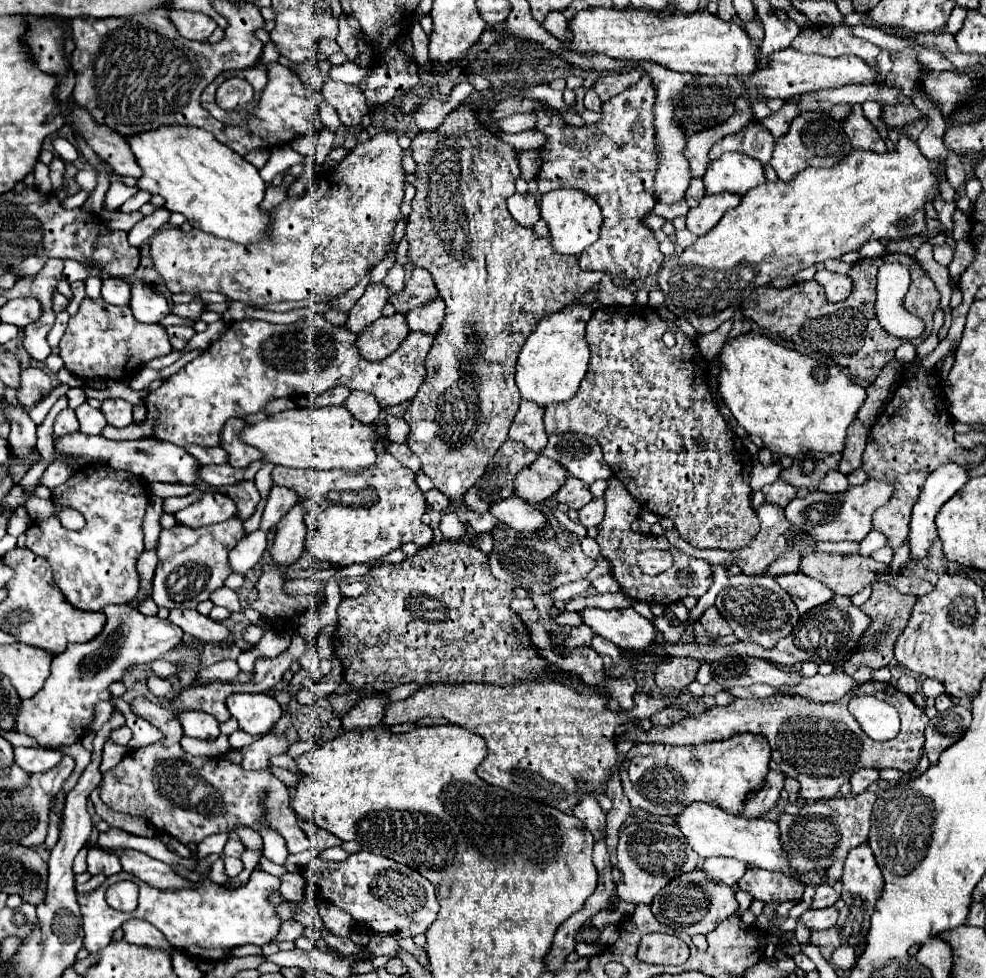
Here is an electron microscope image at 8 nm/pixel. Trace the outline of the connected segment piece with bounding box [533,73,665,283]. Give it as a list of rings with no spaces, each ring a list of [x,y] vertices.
[[[643,73],[643,77],[619,93],[617,97],[611,97],[601,105],[601,119],[593,125],[575,127],[565,123],[561,117],[551,115],[547,111],[533,111],[537,117],[535,129],[541,131],[547,137],[547,143],[539,149],[541,155],[541,169],[537,173],[537,191],[549,193],[553,189],[581,189],[589,197],[597,201],[603,213],[603,225],[599,239],[585,249],[579,257],[579,265],[583,271],[601,271],[611,273],[611,277],[625,277],[627,283],[633,283],[635,279],[655,275],[663,265],[663,253],[659,251],[659,243],[655,241],[655,235],[649,227],[643,225],[643,217],[651,213],[655,207],[655,173],[657,173],[657,149],[655,149],[655,129],[653,129],[653,105],[655,105],[655,85],[651,81],[651,75]]]

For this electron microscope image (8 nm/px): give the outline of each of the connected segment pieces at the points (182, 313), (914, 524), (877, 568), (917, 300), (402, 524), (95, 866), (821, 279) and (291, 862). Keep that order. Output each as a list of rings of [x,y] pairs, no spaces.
[[[191,301],[189,303],[173,303],[171,313],[177,315],[177,317],[183,317],[183,319],[199,321],[199,317],[201,317],[201,313],[203,313],[203,305],[197,301]]]
[[[941,465],[939,469],[935,469],[923,483],[923,489],[919,493],[917,503],[913,505],[913,513],[911,513],[911,523],[909,523],[909,549],[911,549],[911,561],[921,561],[933,539],[937,537],[937,527],[935,527],[935,515],[941,509],[941,505],[945,501],[949,501],[963,485],[967,483],[967,469],[961,469],[959,465]]]
[[[809,553],[801,559],[801,573],[829,585],[835,595],[851,597],[863,587],[873,585],[877,573],[885,573],[889,565],[877,563],[871,557],[841,555],[841,553]]]
[[[891,255],[891,257],[897,257],[911,271],[911,285],[903,299],[903,307],[915,317],[925,321],[923,335],[911,341],[913,345],[921,345],[933,331],[933,313],[939,307],[939,291],[913,257],[905,257],[905,255]]]
[[[373,423],[373,429],[379,433],[379,439],[375,443],[377,461],[371,467],[355,473],[341,469],[305,471],[293,467],[275,467],[271,473],[273,485],[293,489],[299,503],[305,507],[305,549],[316,559],[329,561],[333,565],[369,563],[405,543],[425,547],[433,541],[431,527],[421,523],[427,501],[415,483],[415,473],[403,467],[387,451],[387,425]]]
[[[91,847],[89,855],[87,855],[87,871],[91,875],[105,873],[105,876],[108,877],[121,871],[121,863],[119,863],[119,857],[115,857],[113,853]]]
[[[827,269],[817,271],[815,281],[823,285],[823,289],[827,293],[827,299],[831,299],[835,303],[841,301],[841,299],[847,299],[853,291],[853,281],[847,275],[837,275],[837,273],[831,273]]]
[[[311,847],[302,853],[290,854],[287,857],[285,868],[289,872],[301,872],[303,867],[319,856],[319,853],[317,849]]]

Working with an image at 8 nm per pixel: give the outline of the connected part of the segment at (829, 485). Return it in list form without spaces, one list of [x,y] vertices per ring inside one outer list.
[[[829,471],[819,485],[819,489],[825,491],[825,493],[845,493],[849,487],[851,485],[849,485],[847,477],[841,475],[839,471]]]

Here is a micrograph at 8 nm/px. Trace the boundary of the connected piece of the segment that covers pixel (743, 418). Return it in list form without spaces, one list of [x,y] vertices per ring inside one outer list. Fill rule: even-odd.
[[[757,333],[729,339],[719,357],[721,397],[737,423],[759,435],[771,453],[795,457],[807,451],[831,455],[845,449],[847,427],[857,419],[867,393],[841,367],[827,367]]]

